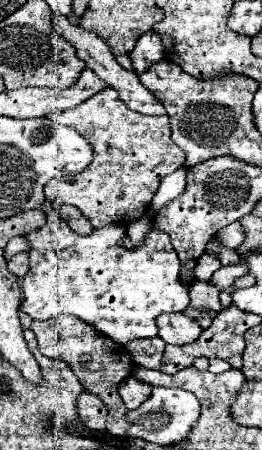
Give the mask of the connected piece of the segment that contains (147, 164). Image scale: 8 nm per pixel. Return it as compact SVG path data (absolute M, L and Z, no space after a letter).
M106 88L86 102L58 112L58 124L78 130L94 152L94 160L84 172L68 178L56 178L46 184L46 198L50 202L72 204L90 220L94 228L106 224L130 224L140 218L154 198L160 180L182 168L186 156L172 142L168 116L144 116L132 112L116 90Z

